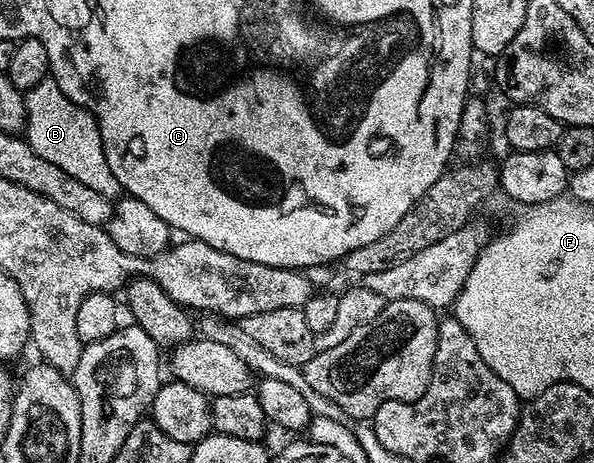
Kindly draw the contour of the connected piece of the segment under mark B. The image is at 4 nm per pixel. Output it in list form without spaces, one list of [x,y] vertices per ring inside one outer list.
[[[49,79],[27,90],[24,116],[28,145],[35,153],[42,155],[42,159],[54,163],[54,167],[62,167],[66,175],[78,179],[78,183],[86,183],[86,187],[98,191],[98,195],[106,195],[109,199],[121,196],[120,183],[114,171],[110,171],[110,163],[106,163],[100,124],[87,109],[64,94],[63,85]]]

